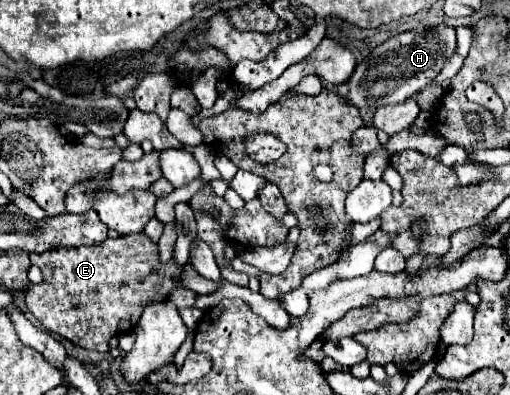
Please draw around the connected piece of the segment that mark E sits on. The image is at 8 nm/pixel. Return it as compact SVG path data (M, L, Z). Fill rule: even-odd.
M143 234L119 236L117 240L107 238L97 246L54 248L41 256L31 254L31 264L37 264L43 272L43 282L29 286L25 292L31 314L47 330L97 352L107 352L113 336L135 328L149 304L167 300L169 292L179 286L173 282L173 274L181 274L173 260L159 264L157 244Z

